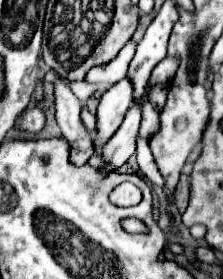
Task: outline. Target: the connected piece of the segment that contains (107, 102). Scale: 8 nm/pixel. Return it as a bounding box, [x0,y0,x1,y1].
[93,78,131,150]

